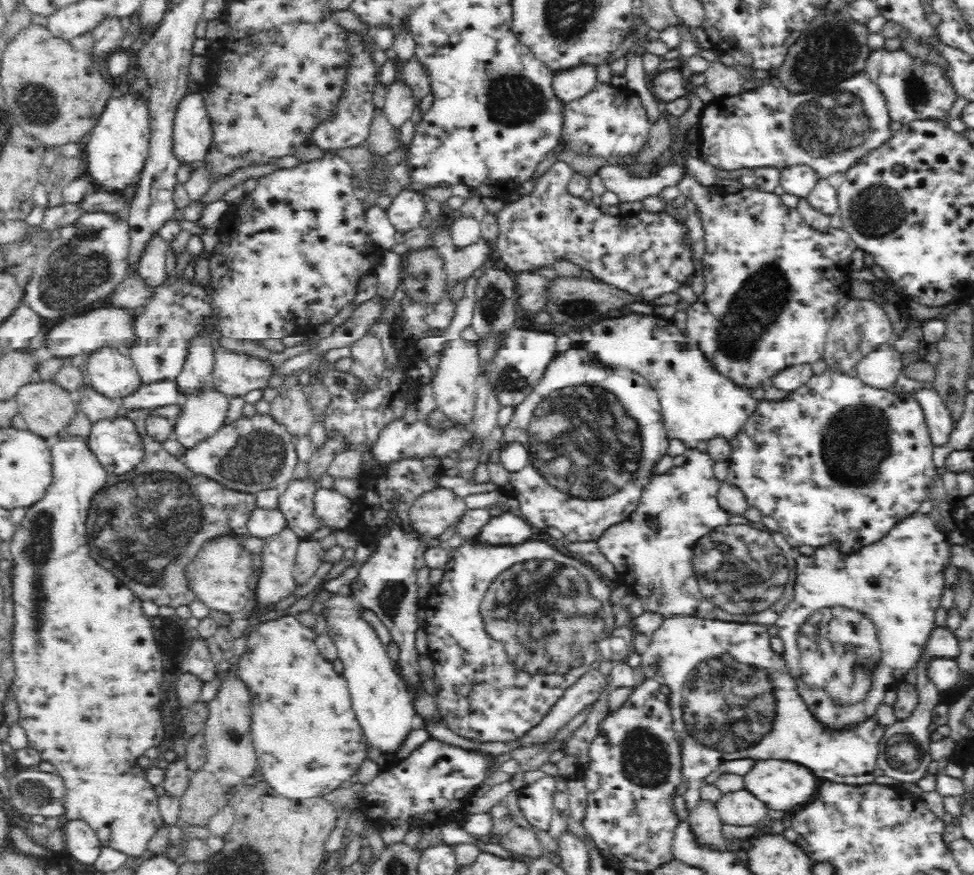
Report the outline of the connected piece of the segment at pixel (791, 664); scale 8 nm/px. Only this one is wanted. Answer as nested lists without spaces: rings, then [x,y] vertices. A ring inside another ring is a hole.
[[[918,510],[912,512],[912,514],[908,514],[906,518],[897,521],[882,540],[878,540],[878,542],[874,542],[870,546],[864,546],[864,548],[860,548],[854,554],[840,556],[840,554],[836,554],[836,550],[830,550],[830,546],[824,546],[824,548],[818,548],[814,552],[814,556],[798,556],[798,560],[796,560],[798,562],[798,576],[796,576],[796,586],[794,586],[796,596],[786,606],[786,610],[780,614],[780,618],[776,622],[776,626],[778,626],[778,632],[776,634],[784,642],[782,658],[786,662],[786,668],[792,674],[792,678],[798,680],[796,682],[798,694],[802,696],[802,700],[808,706],[808,710],[814,714],[814,718],[818,722],[826,724],[832,730],[842,730],[842,728],[850,728],[850,726],[853,728],[854,724],[874,717],[876,709],[882,704],[882,700],[884,700],[884,692],[888,690],[888,686],[892,686],[892,684],[899,685],[904,682],[904,675],[910,668],[914,668],[917,665],[917,662],[921,659],[925,651],[925,646],[931,637],[932,631],[937,627],[934,623],[934,620],[936,620],[934,616],[936,616],[936,610],[941,608],[940,600],[942,600],[942,594],[946,588],[945,570],[947,566],[952,565],[950,564],[951,544],[947,540],[947,537],[948,535],[946,533],[937,529],[933,518],[930,518],[928,514],[922,514]],[[834,604],[864,612],[876,624],[878,640],[882,644],[881,659],[873,672],[871,689],[861,702],[854,703],[852,706],[834,706],[828,698],[820,696],[820,694],[826,694],[824,690],[808,688],[800,680],[796,632],[800,630],[800,626],[806,622],[806,618],[814,610],[820,610],[824,606],[834,606]]]

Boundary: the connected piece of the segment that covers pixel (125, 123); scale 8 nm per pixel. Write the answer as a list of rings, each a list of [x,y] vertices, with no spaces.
[[[115,92],[108,100],[91,130],[88,144],[84,150],[88,154],[88,166],[91,181],[97,188],[110,193],[122,193],[129,185],[136,184],[149,155],[151,122],[149,108],[146,105],[147,95],[134,96],[126,92],[124,96]]]

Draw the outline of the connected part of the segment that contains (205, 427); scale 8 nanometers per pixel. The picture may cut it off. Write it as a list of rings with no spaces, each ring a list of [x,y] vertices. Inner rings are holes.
[[[210,385],[200,394],[182,396],[180,406],[183,409],[181,410],[181,414],[174,420],[173,438],[178,440],[186,449],[196,446],[196,444],[199,444],[199,442],[202,442],[208,436],[212,436],[214,432],[224,426],[229,410],[229,403],[229,398],[216,390],[212,390]]]

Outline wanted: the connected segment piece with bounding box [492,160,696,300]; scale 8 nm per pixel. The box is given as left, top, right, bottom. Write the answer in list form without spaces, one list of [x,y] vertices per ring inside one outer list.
[[[556,161],[538,178],[532,194],[524,195],[516,202],[506,203],[496,214],[500,234],[492,246],[504,267],[524,272],[551,267],[556,261],[568,261],[590,270],[596,280],[627,290],[630,294],[641,296],[643,300],[654,300],[662,294],[675,293],[684,284],[690,286],[696,268],[688,232],[694,228],[676,222],[666,211],[642,210],[631,215],[616,216],[603,213],[590,200],[568,193],[568,182],[575,172],[566,161]]]

